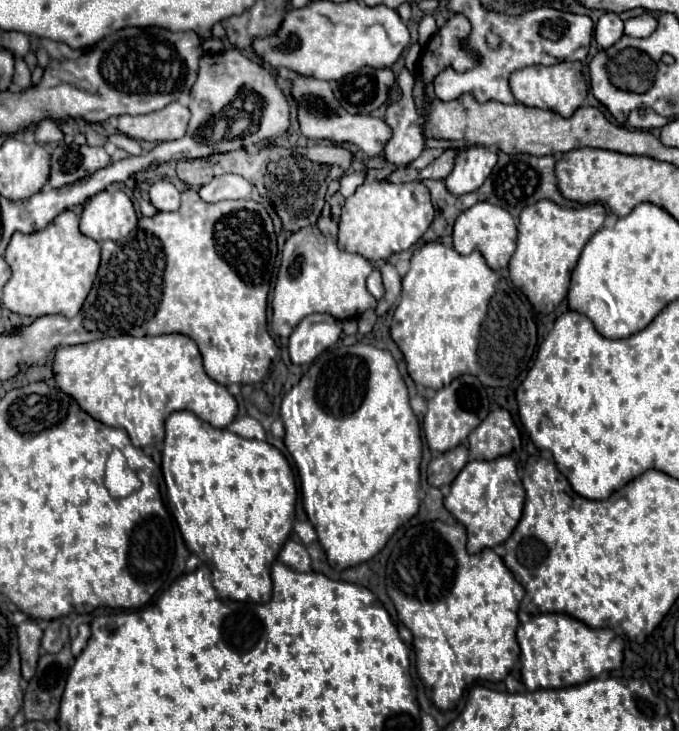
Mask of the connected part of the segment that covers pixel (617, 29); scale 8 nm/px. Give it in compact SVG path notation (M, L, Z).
M604 13L596 23L596 41L602 49L610 49L624 35L624 21L614 13Z

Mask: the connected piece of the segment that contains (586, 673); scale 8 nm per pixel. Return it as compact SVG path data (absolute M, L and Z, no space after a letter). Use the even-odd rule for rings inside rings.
M562 613L534 615L518 627L522 683L530 689L558 689L586 683L602 671L612 671L622 665L624 641L612 629L592 629L578 619Z

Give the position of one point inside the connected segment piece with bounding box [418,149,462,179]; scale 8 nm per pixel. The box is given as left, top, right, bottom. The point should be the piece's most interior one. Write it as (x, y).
(444, 164)

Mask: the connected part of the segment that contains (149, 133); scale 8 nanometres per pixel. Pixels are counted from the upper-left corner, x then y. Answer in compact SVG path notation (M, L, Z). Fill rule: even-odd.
M174 101L164 109L148 115L120 115L118 131L132 139L162 143L170 139L180 139L186 133L188 119L190 109Z

